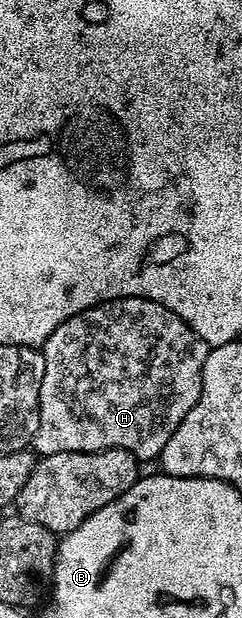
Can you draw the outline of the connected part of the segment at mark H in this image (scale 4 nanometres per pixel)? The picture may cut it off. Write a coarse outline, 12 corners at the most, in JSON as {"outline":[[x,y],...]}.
{"outline":[[118,297],[41,347],[48,457],[154,462],[201,395],[208,346]]}

